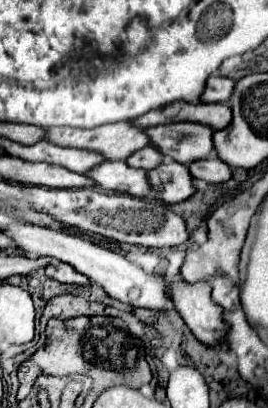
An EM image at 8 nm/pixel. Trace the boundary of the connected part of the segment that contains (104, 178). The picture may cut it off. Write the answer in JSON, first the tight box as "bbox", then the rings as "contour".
{"bbox":[85,162,151,198],"contour":[[[101,162],[97,168],[85,172],[85,176],[91,176],[95,186],[101,186],[103,190],[121,192],[135,198],[145,198],[151,190],[145,170],[131,168],[125,162]]]}

